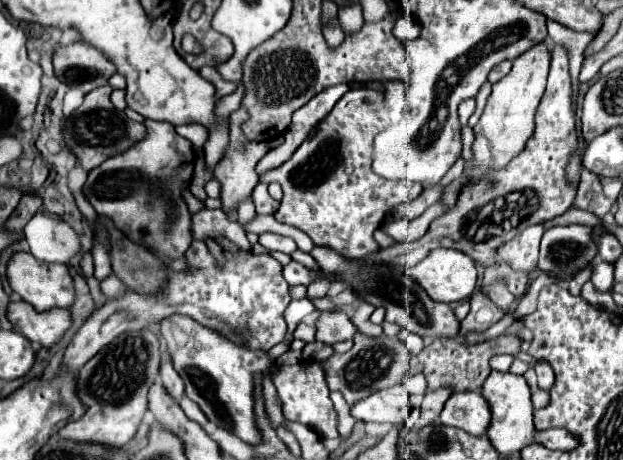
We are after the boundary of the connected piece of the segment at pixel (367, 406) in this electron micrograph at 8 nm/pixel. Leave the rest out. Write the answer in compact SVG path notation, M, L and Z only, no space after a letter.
M403 384L379 390L351 408L351 416L363 422L405 424L411 412L409 392Z

